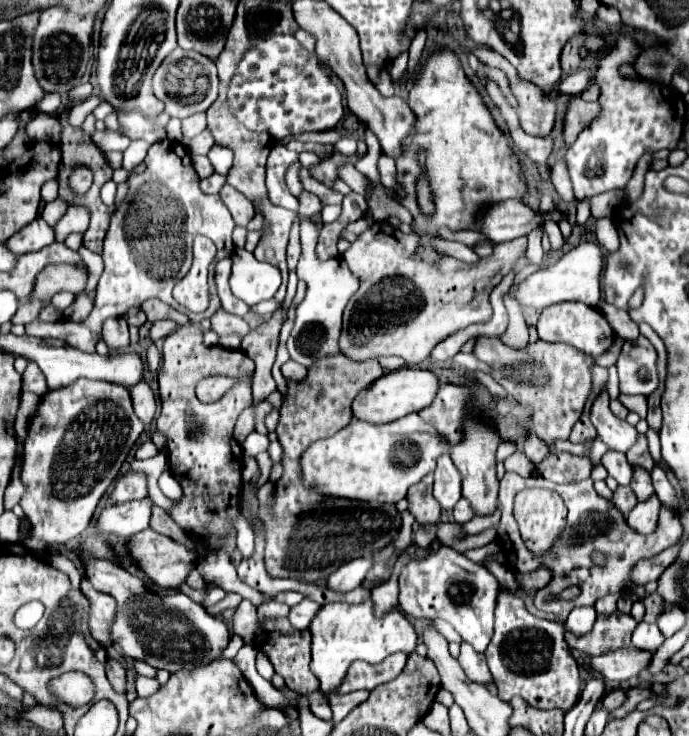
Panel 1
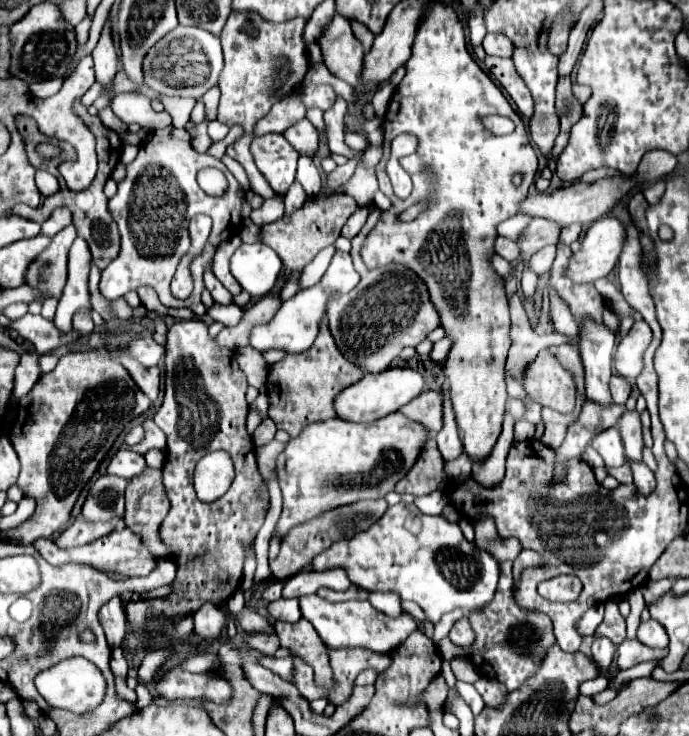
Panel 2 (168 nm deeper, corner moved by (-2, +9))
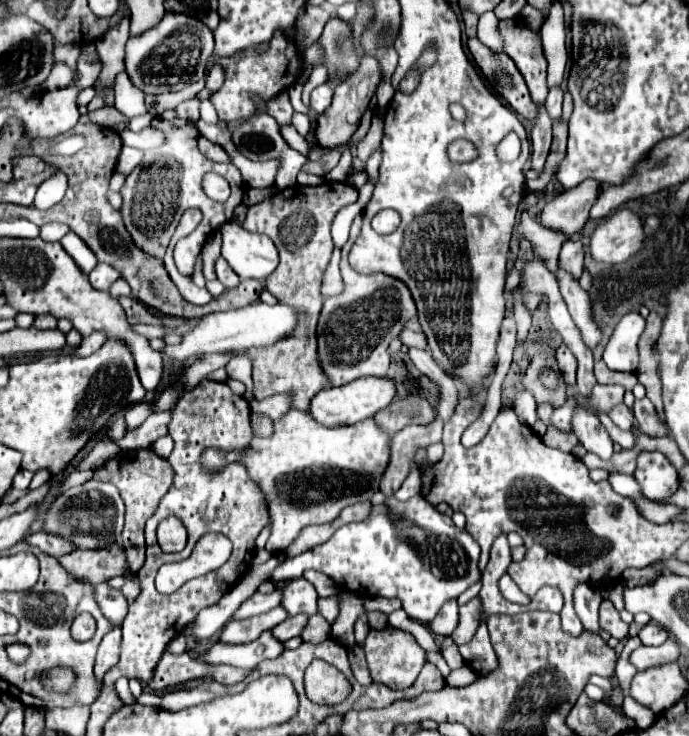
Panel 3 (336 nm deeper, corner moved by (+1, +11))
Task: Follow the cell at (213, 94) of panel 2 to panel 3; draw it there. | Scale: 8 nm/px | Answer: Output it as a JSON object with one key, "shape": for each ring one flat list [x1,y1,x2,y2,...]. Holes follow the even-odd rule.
{"shape":[[214,65,214,67,210,69,208,77,206,77,206,89,208,89,210,93,216,93,216,91,220,89,222,81,224,81,224,71,220,69,220,65]]}

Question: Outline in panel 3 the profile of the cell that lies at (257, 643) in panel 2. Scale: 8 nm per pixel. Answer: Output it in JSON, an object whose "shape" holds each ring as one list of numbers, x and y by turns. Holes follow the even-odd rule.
{"shape":[[296,615,296,617,288,617,284,623,280,623,280,625,276,625,270,633,278,639,278,641,286,641,286,639,290,639,290,637,296,637,296,635,300,635,300,631,302,631,302,627,306,625,306,621,308,621,308,617,306,615]]}

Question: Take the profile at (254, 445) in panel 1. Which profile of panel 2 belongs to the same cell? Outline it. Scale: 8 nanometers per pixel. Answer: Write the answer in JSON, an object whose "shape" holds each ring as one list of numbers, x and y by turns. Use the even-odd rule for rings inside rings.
{"shape":[[265,385,259,390,258,397,249,406,249,411,257,411,262,419,268,417,267,411,269,408,269,400,267,397,267,389]]}

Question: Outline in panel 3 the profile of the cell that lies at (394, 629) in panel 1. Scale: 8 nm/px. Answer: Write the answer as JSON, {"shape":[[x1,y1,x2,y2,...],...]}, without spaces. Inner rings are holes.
{"shape":[[304,577,292,579,288,581,288,585,284,585,284,599,282,599,282,607,290,613,290,615,298,615,304,613,308,617,318,615,318,593,312,587,312,583,308,583]]}

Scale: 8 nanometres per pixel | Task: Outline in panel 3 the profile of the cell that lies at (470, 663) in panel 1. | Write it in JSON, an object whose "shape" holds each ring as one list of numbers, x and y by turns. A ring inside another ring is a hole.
{"shape":[[452,599,430,621,430,631,434,631,436,635,452,635,456,625,458,625,458,605,456,599]]}

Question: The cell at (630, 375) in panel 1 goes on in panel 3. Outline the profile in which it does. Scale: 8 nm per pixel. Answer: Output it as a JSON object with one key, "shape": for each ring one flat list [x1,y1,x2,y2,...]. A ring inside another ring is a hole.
{"shape":[[628,313,616,325,606,349,604,363,612,371,630,371,638,367,638,339,644,333,644,317,640,313]]}

